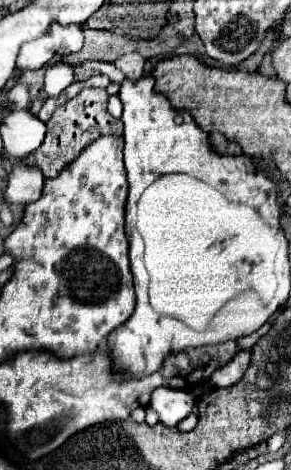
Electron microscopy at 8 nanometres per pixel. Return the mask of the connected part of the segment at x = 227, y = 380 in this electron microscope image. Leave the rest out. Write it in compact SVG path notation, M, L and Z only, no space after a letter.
M239 351L237 357L233 357L233 361L225 363L221 369L217 369L217 373L212 374L209 379L210 384L214 388L231 387L233 383L237 383L243 377L245 367L249 365L249 359L251 359L251 353Z

